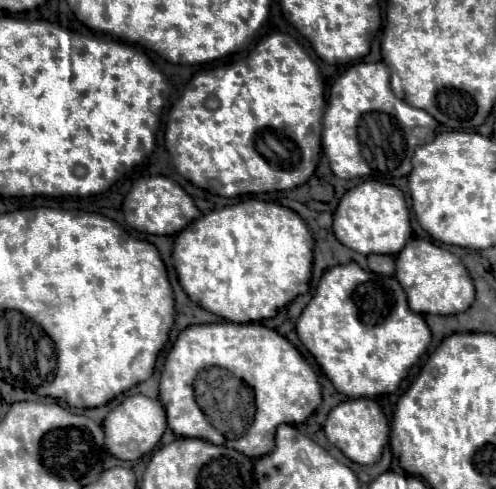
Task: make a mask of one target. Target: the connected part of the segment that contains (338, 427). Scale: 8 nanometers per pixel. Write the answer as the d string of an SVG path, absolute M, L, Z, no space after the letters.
M357 398L357 400L345 400L339 406L335 406L327 422L323 426L327 440L337 446L349 460L361 464L361 466L371 466L381 458L381 452L389 443L390 424L383 410L375 400L367 398Z

